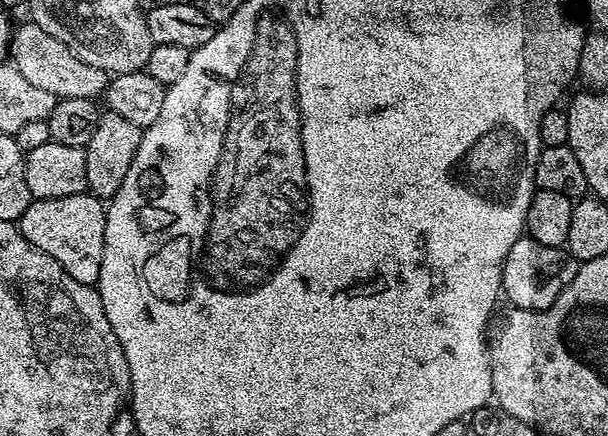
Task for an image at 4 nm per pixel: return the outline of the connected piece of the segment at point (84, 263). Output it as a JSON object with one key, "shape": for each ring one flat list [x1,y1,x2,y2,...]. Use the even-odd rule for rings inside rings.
{"shape":[[93,192,77,193,60,199,31,200,28,211,17,221,18,230,44,255,56,259,72,279,85,285,94,285,100,275,104,255,104,227,106,205,98,202]]}

